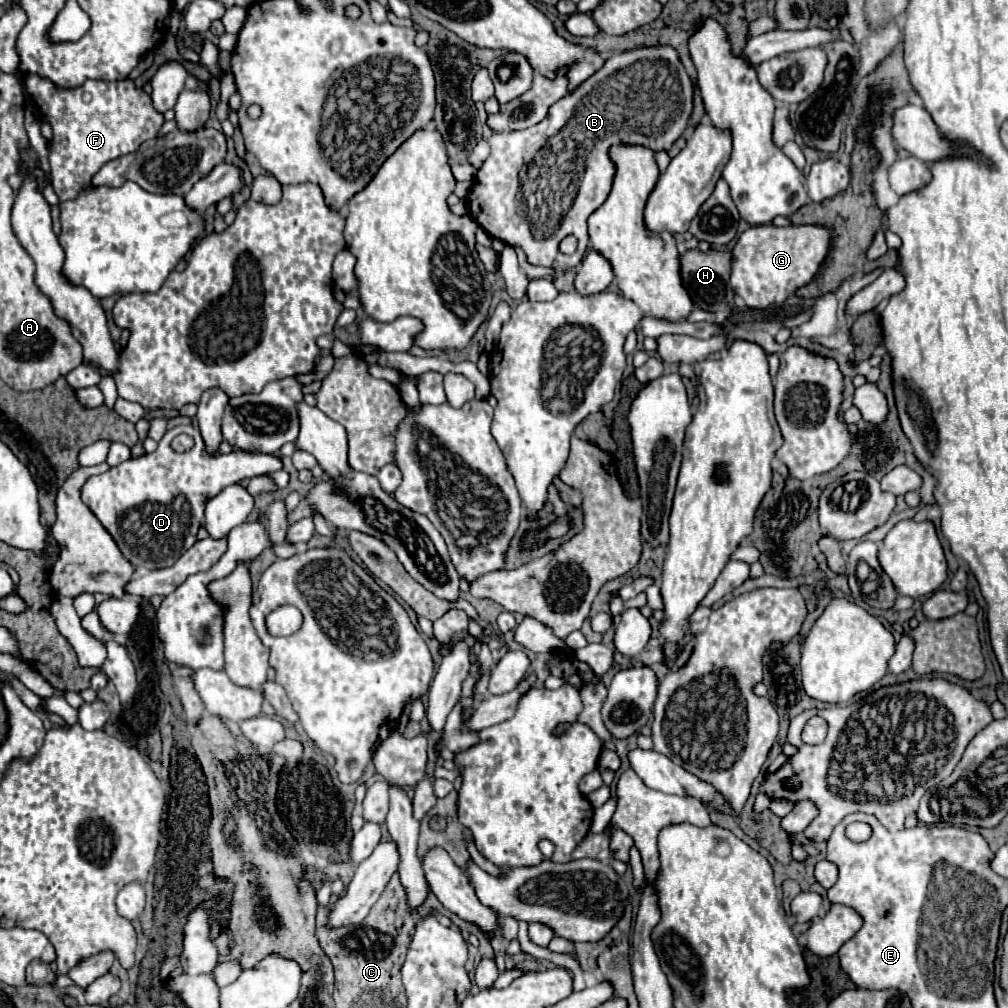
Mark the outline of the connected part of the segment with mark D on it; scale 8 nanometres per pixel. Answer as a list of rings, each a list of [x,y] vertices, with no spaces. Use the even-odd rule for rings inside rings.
[[[178,425],[162,437],[154,453],[130,457],[106,473],[90,477],[82,487],[82,501],[112,535],[124,559],[134,567],[152,571],[172,567],[196,543],[206,501],[228,485],[278,469],[282,469],[278,455],[232,451],[230,455],[208,457],[200,431],[194,425]],[[180,433],[194,439],[194,447],[184,453],[176,453],[170,447],[172,439]]]

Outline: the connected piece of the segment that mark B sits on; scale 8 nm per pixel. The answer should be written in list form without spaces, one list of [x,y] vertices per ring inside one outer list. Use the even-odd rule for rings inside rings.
[[[640,47],[612,55],[600,71],[582,83],[582,87],[554,103],[542,123],[514,133],[494,133],[488,139],[490,155],[478,169],[466,197],[470,217],[490,237],[512,247],[522,247],[530,265],[562,271],[576,267],[588,247],[586,219],[606,201],[614,179],[614,163],[610,163],[608,157],[610,147],[614,143],[638,143],[654,151],[670,149],[688,125],[692,113],[692,93],[694,83],[672,47]],[[568,235],[578,239],[576,253],[572,255],[564,255],[558,249],[560,241]]]

